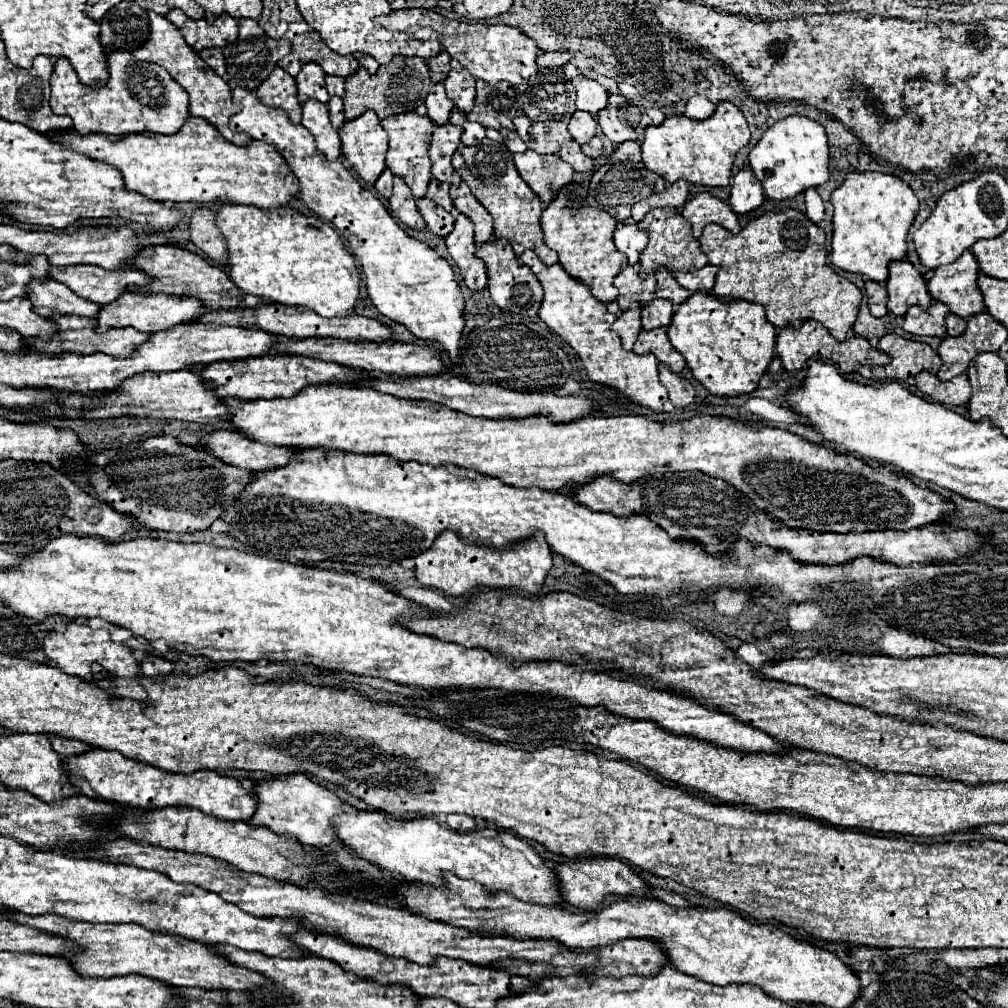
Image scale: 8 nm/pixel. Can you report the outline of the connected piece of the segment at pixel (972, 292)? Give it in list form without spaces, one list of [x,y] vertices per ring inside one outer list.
[[[966,250],[954,264],[938,266],[928,280],[928,290],[934,300],[944,302],[952,314],[968,318],[984,312],[984,298],[976,286],[978,262],[970,250]]]

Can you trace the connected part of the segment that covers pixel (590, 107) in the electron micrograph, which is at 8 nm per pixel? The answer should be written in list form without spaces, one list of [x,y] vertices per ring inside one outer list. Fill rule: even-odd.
[[[576,76],[572,78],[572,84],[576,88],[576,106],[578,110],[586,110],[590,114],[596,114],[598,110],[604,108],[608,100],[608,92],[604,86],[600,86],[596,80],[586,78],[586,76]]]

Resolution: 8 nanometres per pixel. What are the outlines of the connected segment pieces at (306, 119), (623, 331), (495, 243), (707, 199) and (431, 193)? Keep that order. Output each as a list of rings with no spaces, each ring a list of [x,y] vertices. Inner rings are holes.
[[[308,100],[302,106],[304,116],[302,116],[302,126],[310,130],[310,134],[316,140],[316,148],[328,158],[336,160],[340,156],[340,138],[338,130],[330,124],[328,116],[328,106],[316,100]]]
[[[632,302],[630,308],[626,312],[622,312],[620,318],[616,318],[612,328],[622,338],[624,350],[632,350],[636,334],[640,332],[640,302]]]
[[[492,236],[488,242],[484,242],[476,248],[476,256],[486,262],[488,290],[490,290],[490,296],[492,296],[496,306],[500,306],[502,310],[514,312],[514,314],[524,314],[524,316],[536,316],[538,314],[542,294],[544,294],[542,286],[540,286],[540,282],[536,282],[536,276],[532,274],[532,270],[528,270],[528,266],[518,264],[516,254],[514,254],[508,240]]]
[[[698,192],[696,196],[692,196],[684,208],[682,208],[682,216],[692,224],[692,232],[696,238],[700,238],[702,228],[706,224],[720,224],[730,232],[738,232],[740,230],[740,222],[738,216],[732,212],[730,204],[722,198],[712,196],[710,192]]]
[[[436,178],[430,182],[428,186],[428,192],[426,192],[426,198],[434,200],[438,206],[442,206],[444,210],[452,210],[454,204],[452,204],[452,198],[450,198],[450,186],[444,184],[444,182],[436,182]]]

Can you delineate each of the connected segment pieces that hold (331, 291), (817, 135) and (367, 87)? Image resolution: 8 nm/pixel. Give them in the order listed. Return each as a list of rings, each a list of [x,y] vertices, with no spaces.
[[[222,204],[216,212],[216,226],[228,244],[230,278],[242,292],[280,304],[306,306],[320,316],[346,316],[356,306],[360,288],[356,260],[346,252],[338,232],[324,220],[304,216],[296,210],[286,210],[286,214],[272,214],[270,210],[260,210],[254,206]]]
[[[792,114],[770,126],[750,150],[748,158],[766,196],[774,200],[794,198],[798,192],[820,186],[828,180],[828,142],[824,126],[806,116]]]
[[[394,56],[388,66],[380,66],[376,74],[370,74],[364,66],[360,66],[352,76],[346,78],[346,94],[344,94],[344,114],[346,120],[358,118],[366,110],[374,110],[380,120],[416,110],[420,104],[424,104],[426,94],[430,90],[430,70],[426,66],[424,58],[418,56]]]

